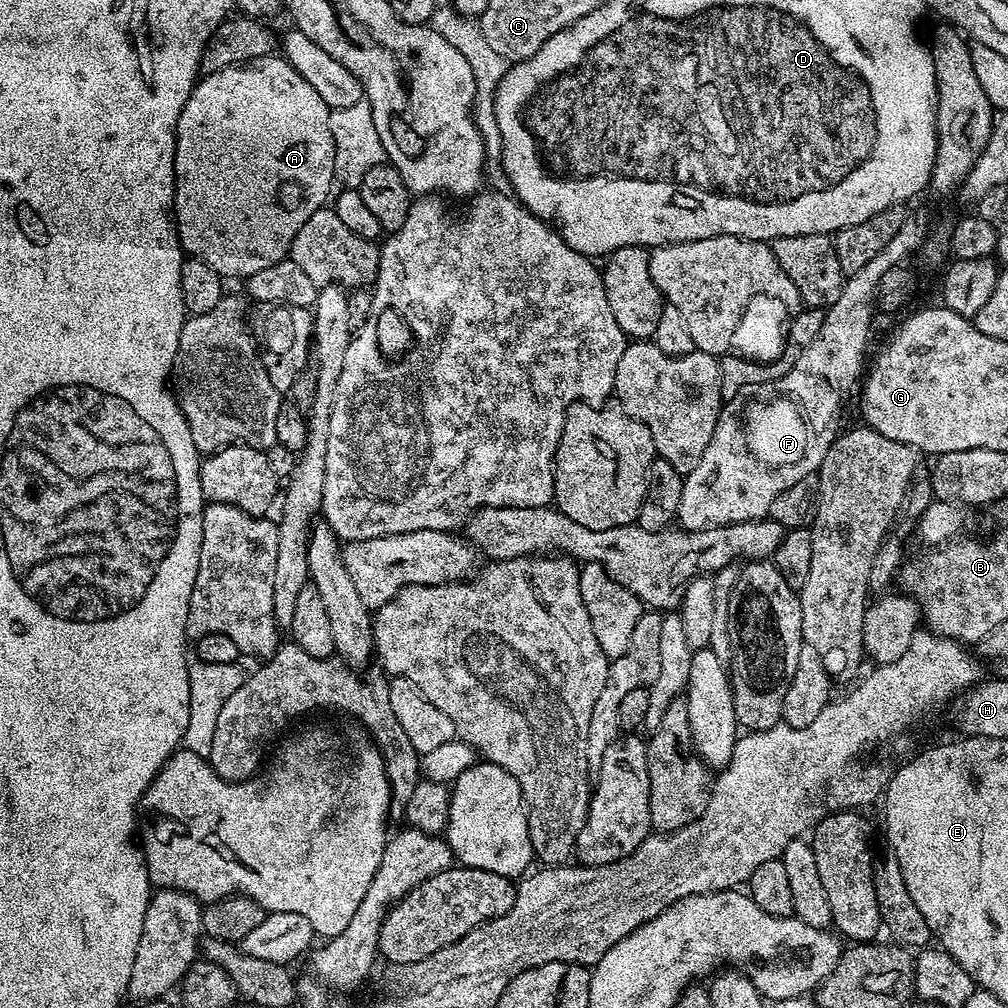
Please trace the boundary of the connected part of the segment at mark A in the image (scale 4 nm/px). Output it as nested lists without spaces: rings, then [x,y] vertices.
[[[273,54],[259,56],[248,60],[245,64],[231,64],[226,70],[218,70],[214,74],[197,79],[186,106],[182,106],[182,114],[176,123],[176,232],[180,236],[180,246],[189,257],[206,262],[206,266],[214,266],[220,277],[240,276],[247,278],[250,274],[262,270],[265,266],[274,266],[274,262],[285,259],[291,253],[292,240],[302,230],[302,222],[310,218],[319,208],[325,207],[333,195],[334,181],[334,138],[330,134],[330,114],[332,109],[322,102],[318,90],[290,66],[283,55]]]

